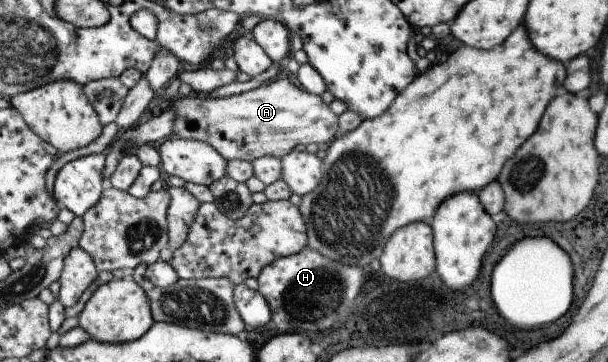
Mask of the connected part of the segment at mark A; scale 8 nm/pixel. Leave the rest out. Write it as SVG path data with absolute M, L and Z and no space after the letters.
M286 79L265 82L263 86L227 97L209 98L196 94L177 98L172 108L176 115L173 132L178 137L207 142L229 161L242 159L253 162L266 155L274 155L282 159L296 147L304 147L312 142L325 147L337 138L339 129L339 116L332 110L330 104L322 100L322 96L306 90L302 92L300 86Z

